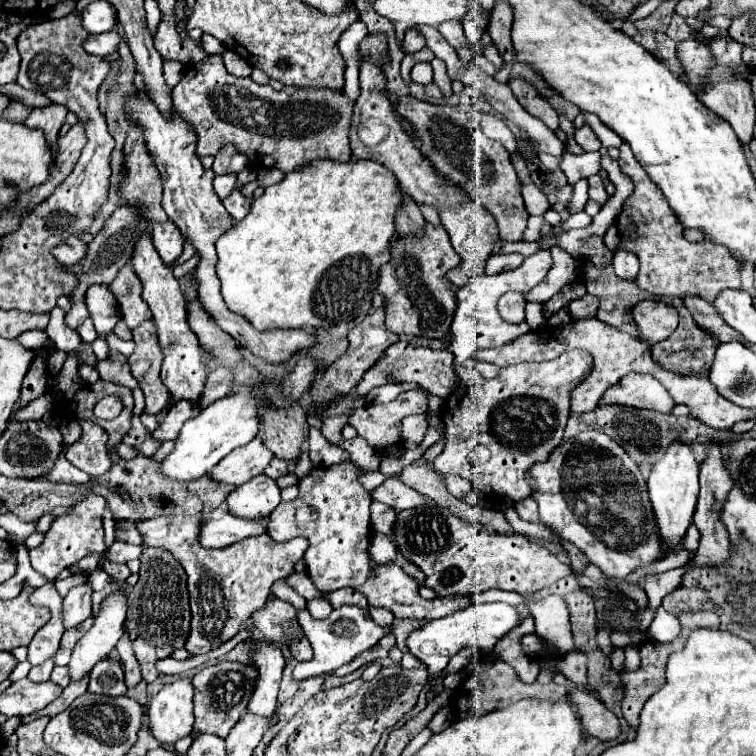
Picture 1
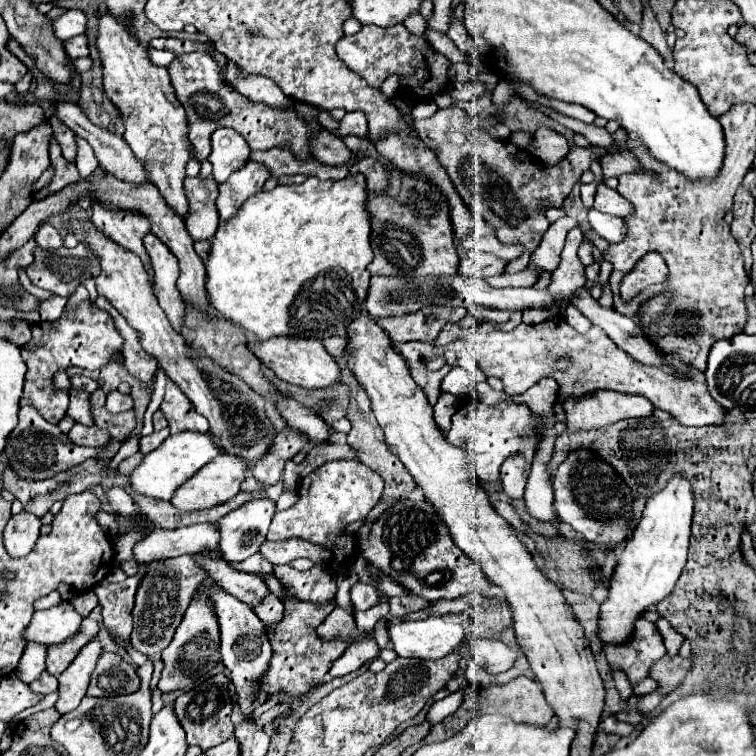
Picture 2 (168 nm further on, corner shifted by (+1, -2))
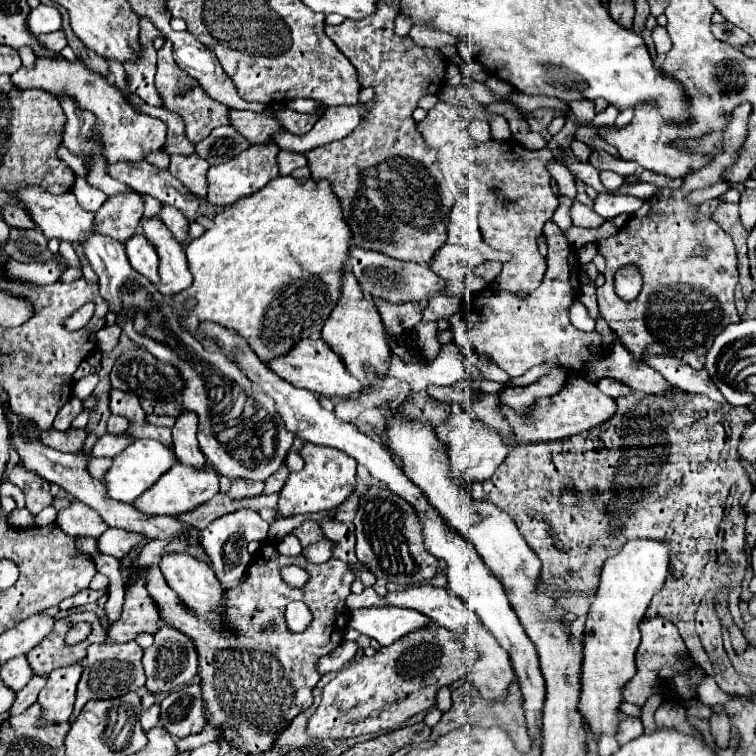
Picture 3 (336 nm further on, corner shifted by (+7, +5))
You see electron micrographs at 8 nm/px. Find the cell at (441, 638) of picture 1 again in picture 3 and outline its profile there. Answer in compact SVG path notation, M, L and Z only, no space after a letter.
M369 607L351 611L349 627L357 629L371 639L377 639L383 647L399 641L407 633L425 629L431 625L431 619L423 617L423 613L403 607Z

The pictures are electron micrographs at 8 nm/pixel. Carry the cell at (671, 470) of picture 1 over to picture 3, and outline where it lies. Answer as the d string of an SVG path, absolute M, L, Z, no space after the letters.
M631 539L619 553L605 561L601 571L601 583L595 593L595 601L587 613L585 639L583 639L583 691L579 711L587 719L587 725L599 737L603 733L615 735L617 715L621 703L621 687L635 675L635 651L639 647L639 621L643 619L651 599L665 585L669 575L669 543L659 539Z

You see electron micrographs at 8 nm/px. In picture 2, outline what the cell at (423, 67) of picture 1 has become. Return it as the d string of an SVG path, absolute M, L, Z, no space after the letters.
M397 75L389 76L381 85L380 90L389 98L393 97L400 88L400 78Z

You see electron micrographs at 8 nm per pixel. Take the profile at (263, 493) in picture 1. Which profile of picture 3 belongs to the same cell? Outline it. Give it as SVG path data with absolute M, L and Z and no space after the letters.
M239 509L233 513L227 513L215 521L209 523L207 529L201 531L201 545L211 561L211 567L221 581L221 585L235 585L237 579L241 579L247 573L247 565L251 563L251 555L247 551L249 541L263 541L267 537L269 523L261 519L261 515L255 509Z

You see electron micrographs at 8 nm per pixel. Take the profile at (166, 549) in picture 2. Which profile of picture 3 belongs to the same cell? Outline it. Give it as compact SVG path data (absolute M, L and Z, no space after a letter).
M107 529L99 537L99 549L105 555L123 559L127 557L127 553L131 553L131 549L137 549L143 541L145 537L139 537L139 533L127 533L123 529Z

